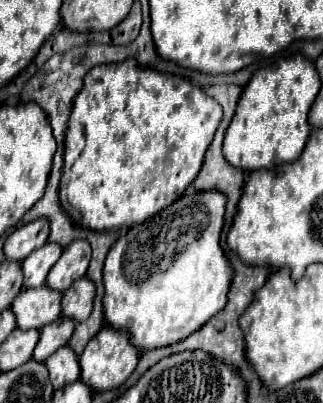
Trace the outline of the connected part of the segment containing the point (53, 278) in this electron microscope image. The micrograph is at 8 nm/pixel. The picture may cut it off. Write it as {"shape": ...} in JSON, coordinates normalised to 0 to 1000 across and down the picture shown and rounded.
{"shape":[[[241,593],[223,608],[198,613],[186,643],[155,667],[136,707],[173,722],[198,722],[223,707],[223,697],[266,682],[272,653],[279,653],[279,603],[260,593]]]}

